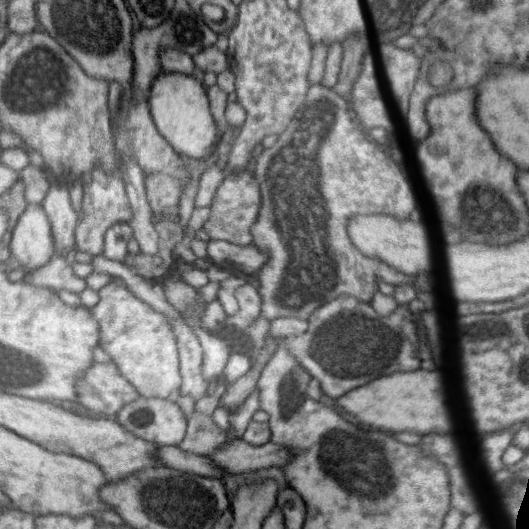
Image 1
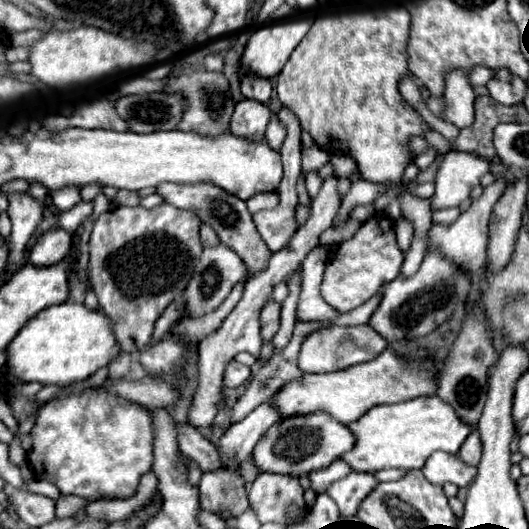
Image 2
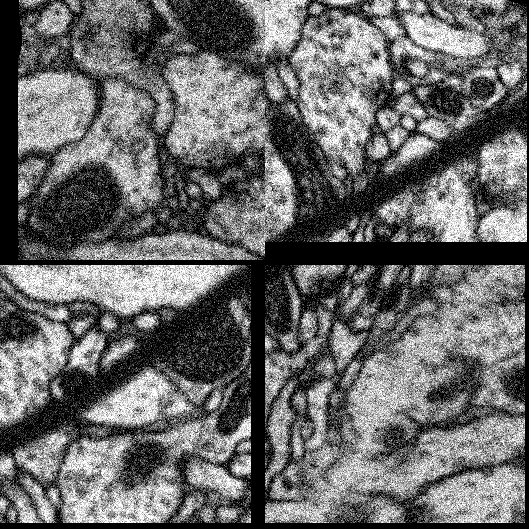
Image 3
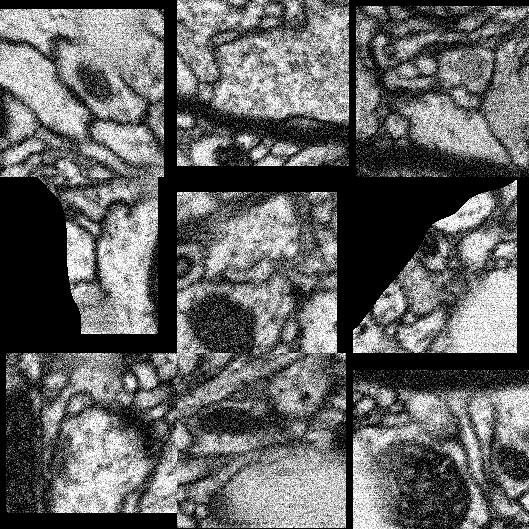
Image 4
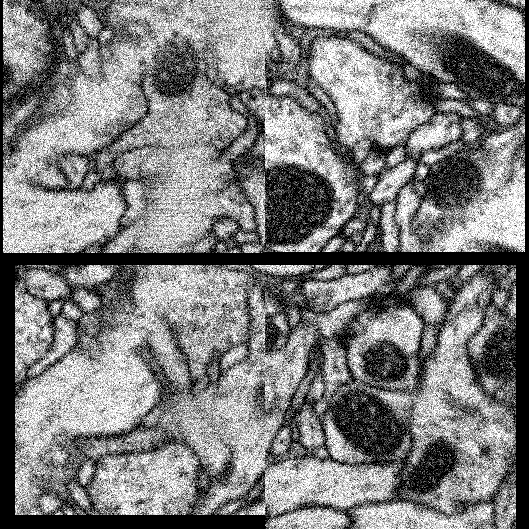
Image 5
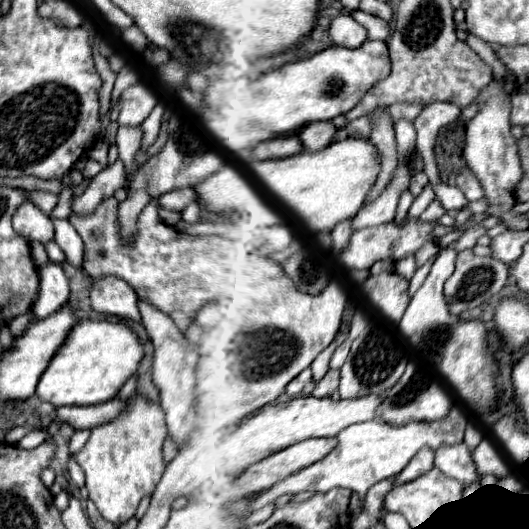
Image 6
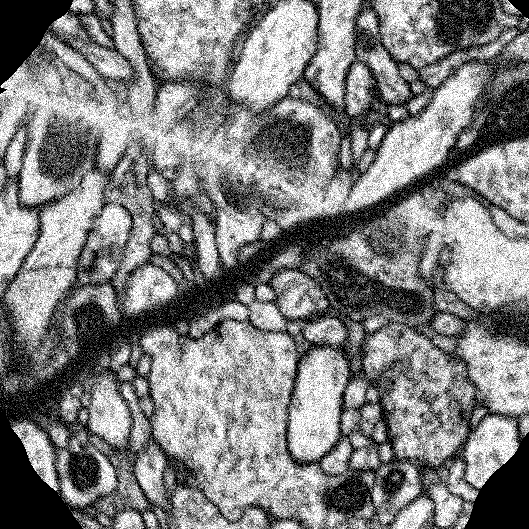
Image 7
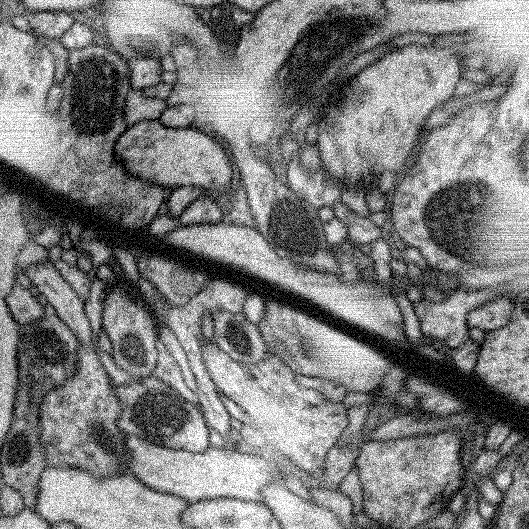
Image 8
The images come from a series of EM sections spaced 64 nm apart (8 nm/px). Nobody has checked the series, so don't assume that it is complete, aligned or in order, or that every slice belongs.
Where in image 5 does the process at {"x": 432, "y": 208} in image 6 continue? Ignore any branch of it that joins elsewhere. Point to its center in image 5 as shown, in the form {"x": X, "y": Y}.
{"x": 201, "y": 247}

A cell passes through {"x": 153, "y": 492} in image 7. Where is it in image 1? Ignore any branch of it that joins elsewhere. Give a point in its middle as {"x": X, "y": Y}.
{"x": 57, "y": 201}

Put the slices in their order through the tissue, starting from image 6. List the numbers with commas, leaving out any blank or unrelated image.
6, 5, 8, 4, 2, 7, 3, 1

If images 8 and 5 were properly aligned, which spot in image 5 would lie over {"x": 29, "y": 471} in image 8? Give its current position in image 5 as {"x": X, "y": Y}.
{"x": 509, "y": 501}

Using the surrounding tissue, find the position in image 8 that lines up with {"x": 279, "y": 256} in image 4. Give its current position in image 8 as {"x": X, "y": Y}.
{"x": 334, "y": 411}

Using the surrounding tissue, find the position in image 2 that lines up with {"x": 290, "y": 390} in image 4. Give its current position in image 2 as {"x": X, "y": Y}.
{"x": 422, "y": 350}

